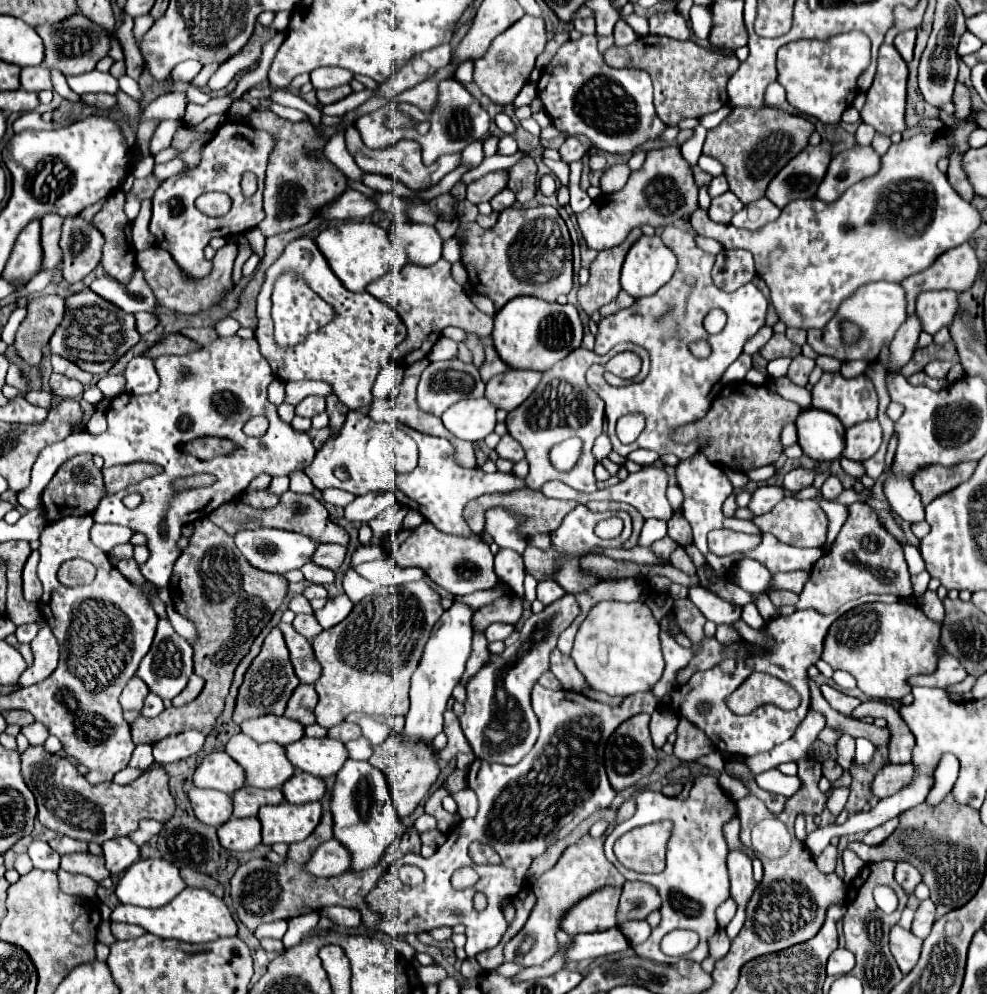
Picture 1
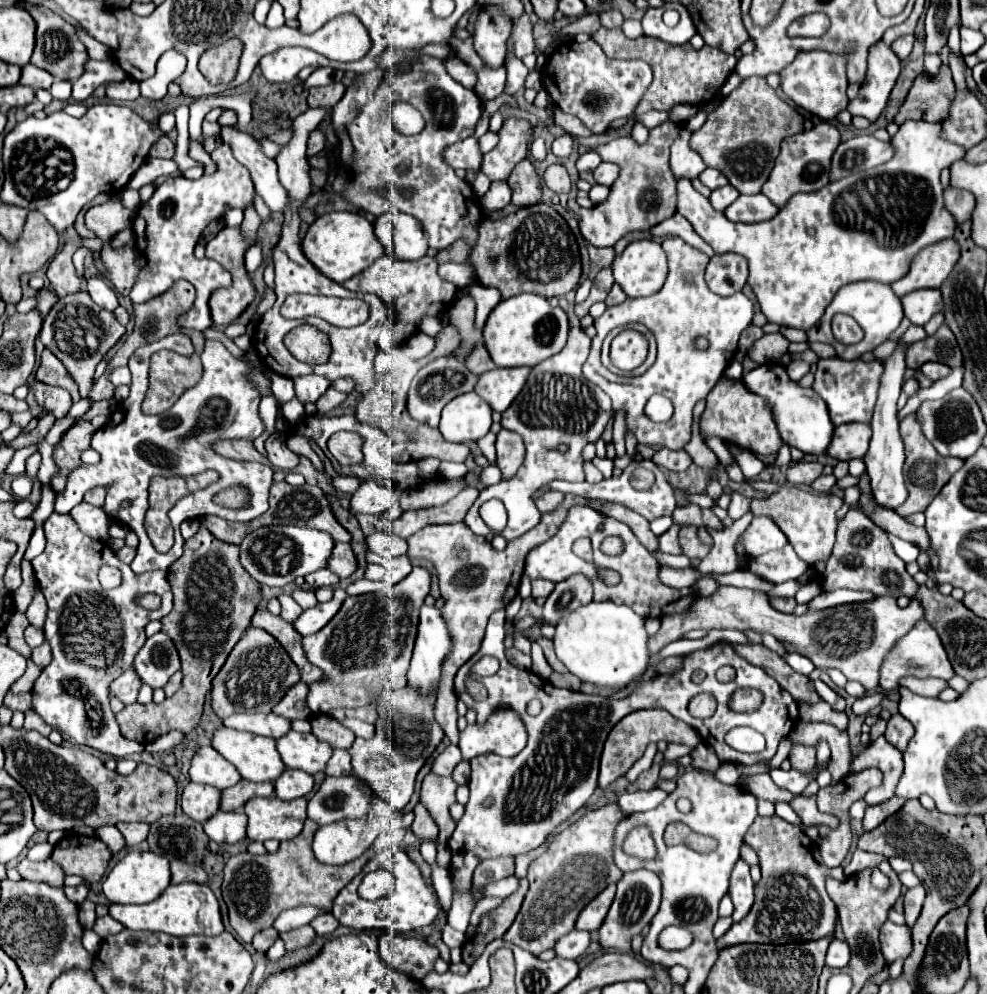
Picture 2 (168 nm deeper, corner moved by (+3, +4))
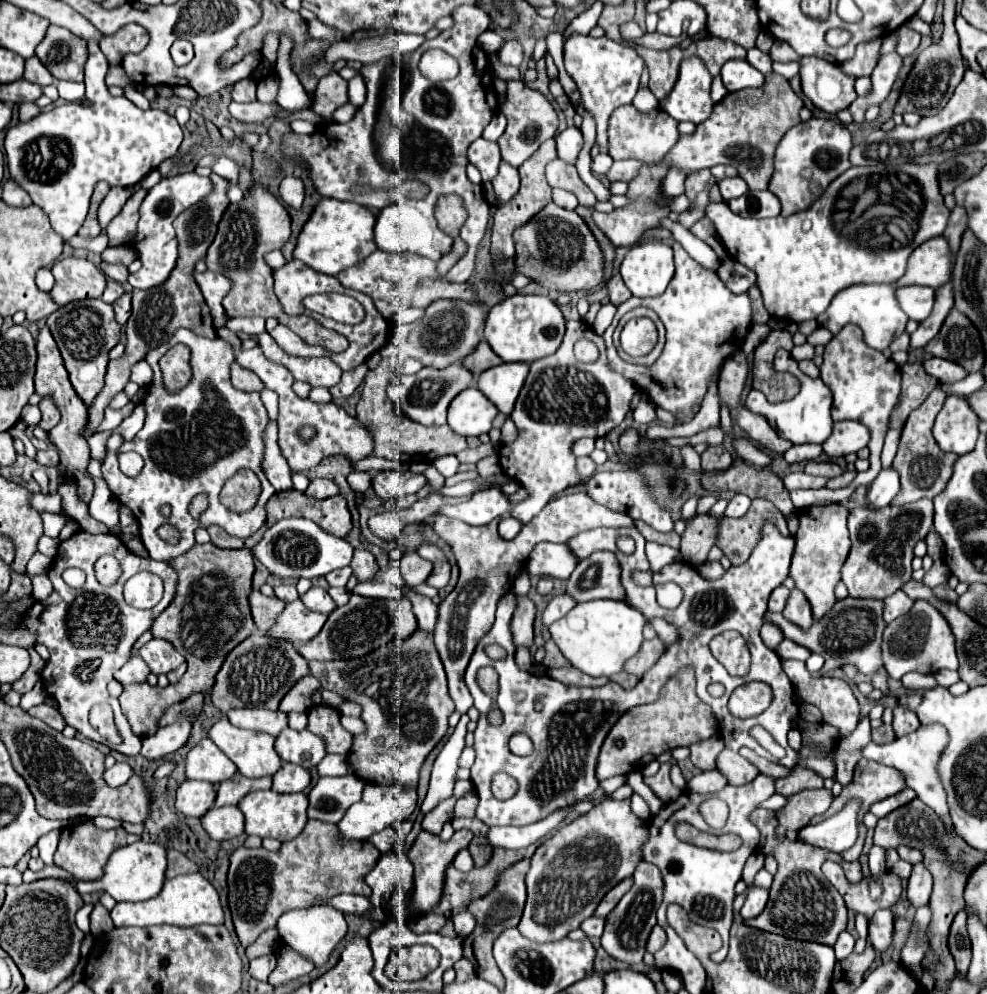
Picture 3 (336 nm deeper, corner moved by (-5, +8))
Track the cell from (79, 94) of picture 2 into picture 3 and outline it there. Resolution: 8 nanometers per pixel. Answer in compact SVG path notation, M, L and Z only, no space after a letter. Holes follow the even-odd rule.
M88 39L88 61L86 61L86 101L90 107L82 107L82 103L65 103L55 107L51 111L42 111L28 123L18 123L16 127L10 127L6 131L4 149L6 149L6 163L10 169L10 177L28 191L34 205L38 205L50 219L56 233L60 233L64 239L70 239L78 233L78 229L84 223L90 197L94 191L94 185L98 181L106 181L110 185L120 187L134 187L138 181L142 181L150 171L158 169L158 165L166 159L172 159L178 153L178 147L182 143L182 129L174 117L160 109L142 111L134 103L130 103L126 97L112 97L106 89L104 77L106 77L109 64L102 55L98 41ZM40 141L56 141L64 147L62 153L40 153L38 143Z

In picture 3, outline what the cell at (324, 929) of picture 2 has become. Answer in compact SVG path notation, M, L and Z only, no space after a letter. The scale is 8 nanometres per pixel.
M314 905L314 907L308 907L308 909L286 911L286 915L282 915L282 919L278 919L276 929L278 929L280 943L292 947L292 951L296 951L304 959L312 961L314 967L322 967L328 961L334 947L346 935L348 925L346 925L346 919L344 919L342 911L338 911L334 907L328 907L328 905Z

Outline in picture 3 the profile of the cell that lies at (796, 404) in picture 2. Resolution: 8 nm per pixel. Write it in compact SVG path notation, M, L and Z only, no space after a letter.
M780 349L776 353L774 367L776 367L776 371L788 371L794 377L798 377L798 381L800 381L798 395L794 399L790 399L790 401L770 403L760 391L752 389L748 393L748 399L746 399L746 409L752 411L752 413L756 413L756 415L766 417L766 421L770 423L770 427L782 439L788 439L792 443L824 443L830 437L830 431L832 431L832 425L834 425L834 421L830 417L830 407L832 407L832 393L830 393L830 389L824 385L824 381L820 377L812 379L812 377L804 375L798 369L798 363L792 359L790 351L786 351L786 349Z

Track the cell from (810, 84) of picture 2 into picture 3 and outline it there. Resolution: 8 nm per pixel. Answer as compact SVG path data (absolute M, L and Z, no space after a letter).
M802 57L800 77L804 95L814 103L814 107L826 113L838 113L856 99L854 77L844 75L838 65L830 61Z

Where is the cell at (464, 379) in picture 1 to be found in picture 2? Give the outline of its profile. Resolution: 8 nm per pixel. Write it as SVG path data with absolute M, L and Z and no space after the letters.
M450 355L438 357L416 373L412 387L410 387L410 393L408 393L408 411L414 419L418 419L422 423L430 423L432 427L438 427L440 413L442 413L444 405L450 403L458 395L474 391L476 383L478 383L478 375L474 375L462 359L456 359Z

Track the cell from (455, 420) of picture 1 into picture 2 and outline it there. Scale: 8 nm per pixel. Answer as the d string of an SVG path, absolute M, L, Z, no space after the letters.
M466 393L458 399L452 399L442 409L440 433L444 439L454 443L478 441L490 431L492 425L492 407L478 395Z

